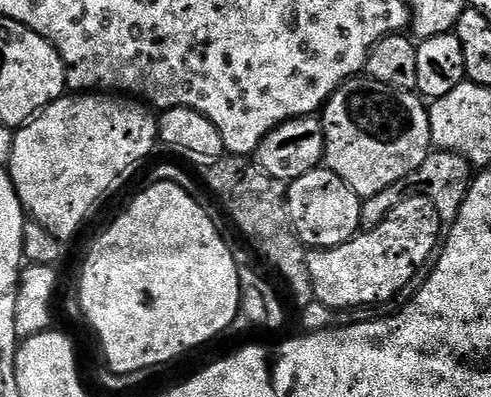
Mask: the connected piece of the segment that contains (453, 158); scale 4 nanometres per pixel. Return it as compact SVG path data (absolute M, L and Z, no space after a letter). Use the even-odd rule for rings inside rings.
M447 150L432 152L426 157L424 164L420 164L420 168L416 168L416 172L412 172L407 178L392 184L388 188L384 188L384 192L363 201L362 226L368 230L376 228L385 220L388 212L392 208L396 208L396 204L400 204L405 198L411 196L421 196L432 200L436 212L440 212L443 223L453 224L459 221L462 205L469 195L472 181L472 174L470 175L470 173L472 173L470 163L460 157L459 154L453 154Z

